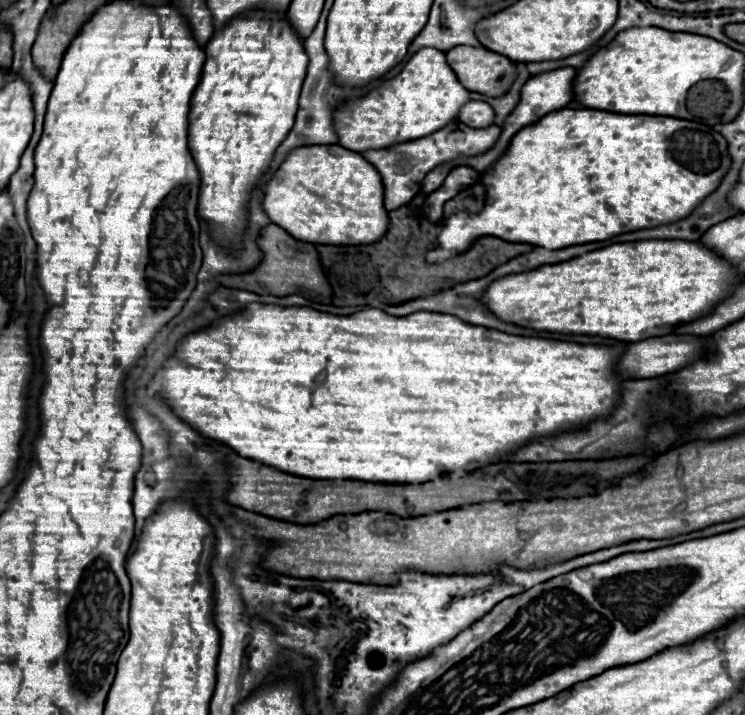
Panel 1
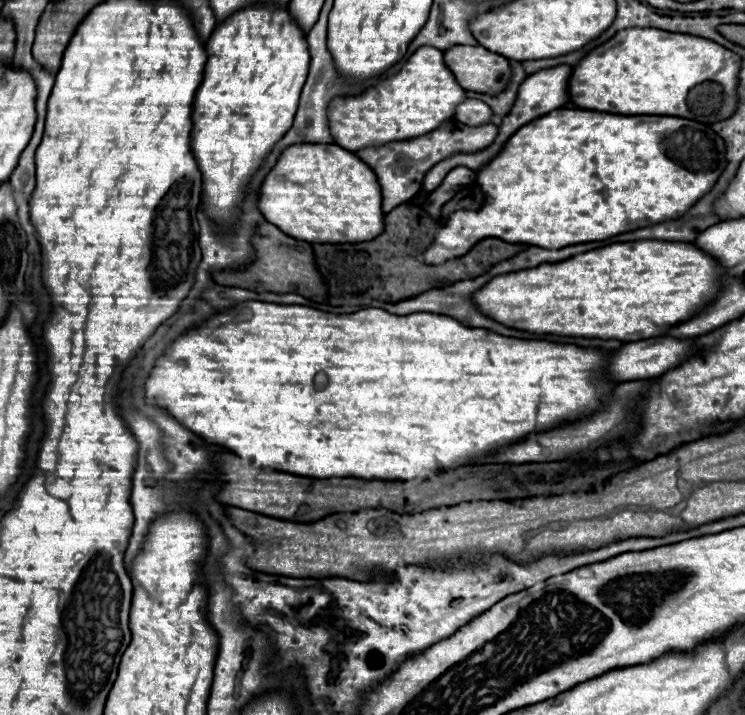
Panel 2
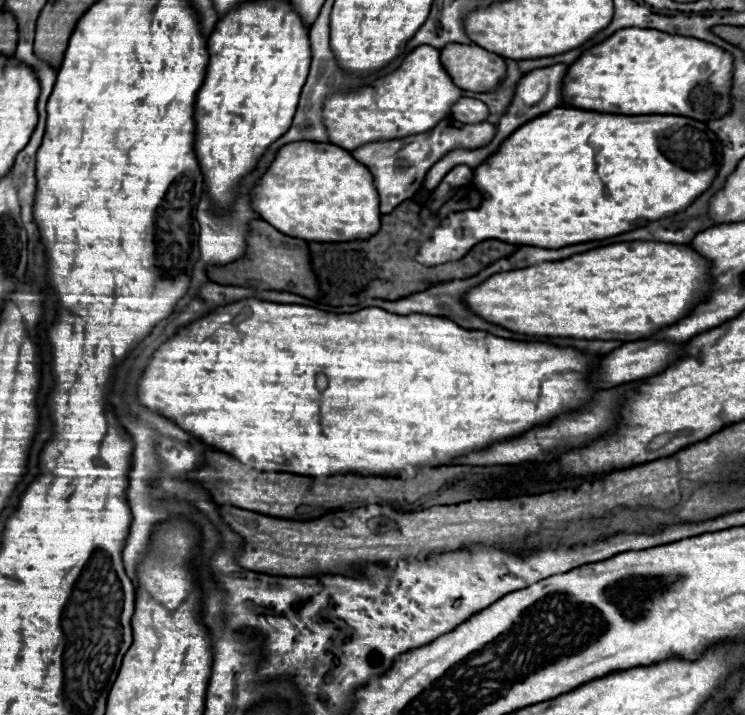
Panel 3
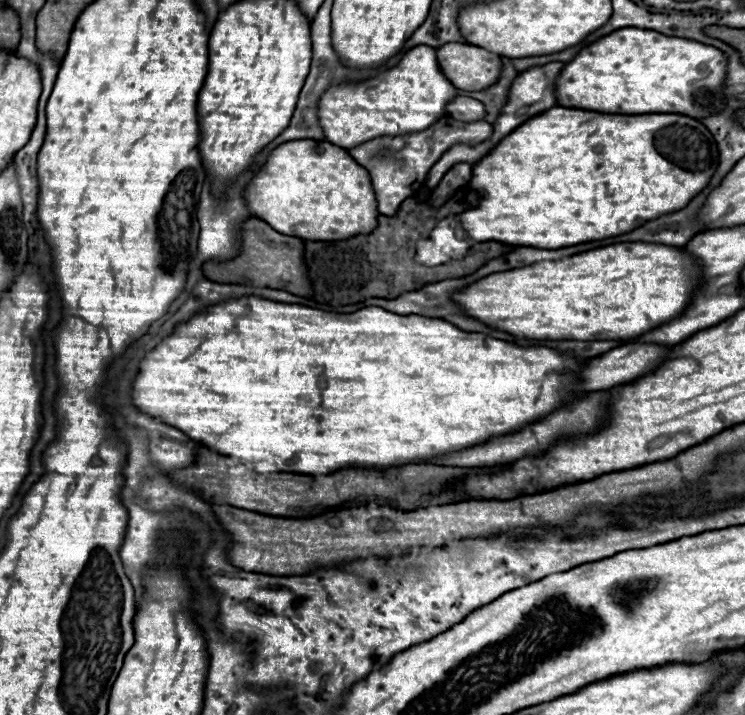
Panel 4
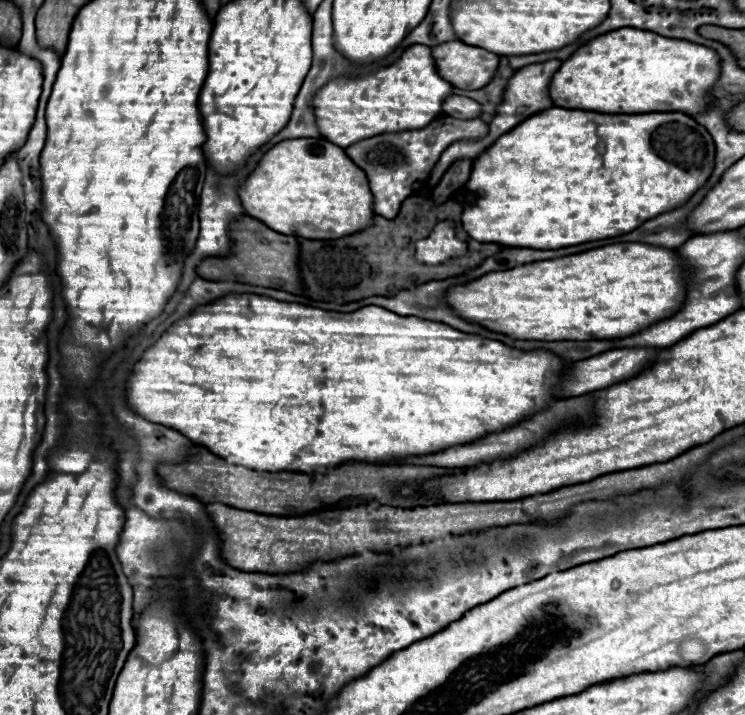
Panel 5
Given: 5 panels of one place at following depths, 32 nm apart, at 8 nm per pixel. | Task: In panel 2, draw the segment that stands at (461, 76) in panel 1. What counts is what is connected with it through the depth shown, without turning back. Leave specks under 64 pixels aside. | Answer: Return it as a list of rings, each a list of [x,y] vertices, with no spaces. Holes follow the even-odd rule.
[[[452,46],[452,50],[444,50],[444,58],[456,82],[472,92],[500,94],[512,78],[508,60],[482,46]]]

